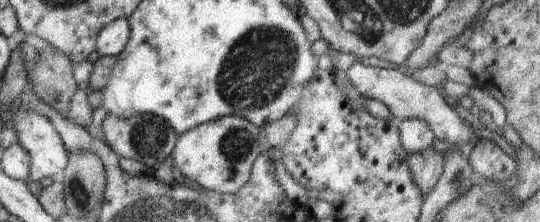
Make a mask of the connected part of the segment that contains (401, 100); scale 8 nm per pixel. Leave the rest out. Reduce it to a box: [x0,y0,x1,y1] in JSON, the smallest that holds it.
[345,61,479,147]

